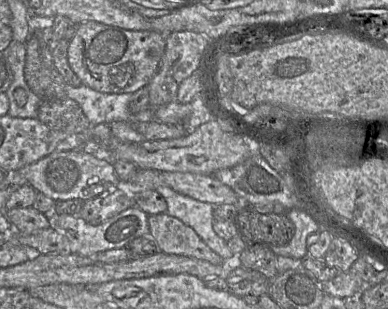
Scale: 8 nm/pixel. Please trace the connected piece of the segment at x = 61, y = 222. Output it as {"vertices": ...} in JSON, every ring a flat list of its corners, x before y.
{"vertices":[[135,205,107,219,99,225,87,223,79,215,57,215,50,214,50,227,55,228,68,240,68,252,92,256,98,252,124,248,131,240,149,236,148,214]]}

